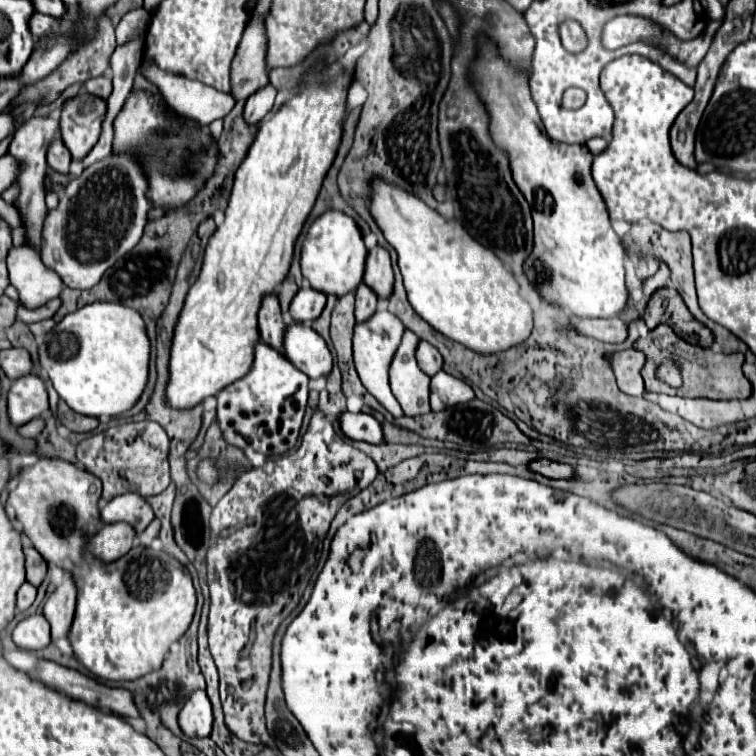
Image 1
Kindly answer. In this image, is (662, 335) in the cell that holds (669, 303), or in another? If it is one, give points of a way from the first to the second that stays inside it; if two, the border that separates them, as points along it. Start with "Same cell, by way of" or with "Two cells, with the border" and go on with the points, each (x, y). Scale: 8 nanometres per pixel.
Two cells, with the border (646, 330), (656, 328), (659, 324), (666, 324), (685, 342), (701, 346), (701, 348), (711, 347)

